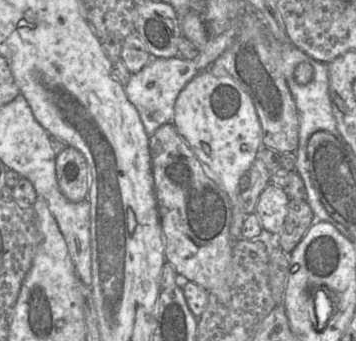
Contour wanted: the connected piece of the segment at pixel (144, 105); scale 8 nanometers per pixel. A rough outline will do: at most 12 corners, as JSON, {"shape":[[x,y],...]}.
{"shape":[[152,58],[125,94],[148,136],[172,123],[195,58]]}

